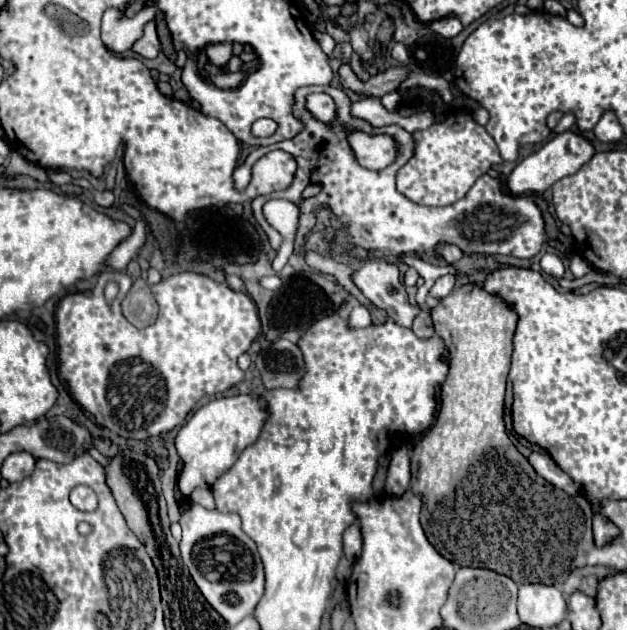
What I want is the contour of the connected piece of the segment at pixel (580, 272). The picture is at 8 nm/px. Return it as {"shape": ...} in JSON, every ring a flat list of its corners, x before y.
{"shape":[[573,256,569,270,573,272,575,278,581,278,581,276,585,276,591,270,591,264,587,260,583,260,583,256]]}

